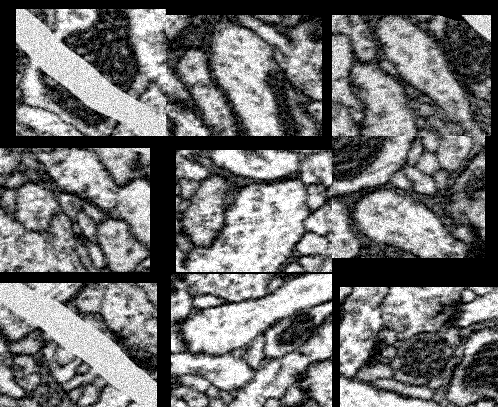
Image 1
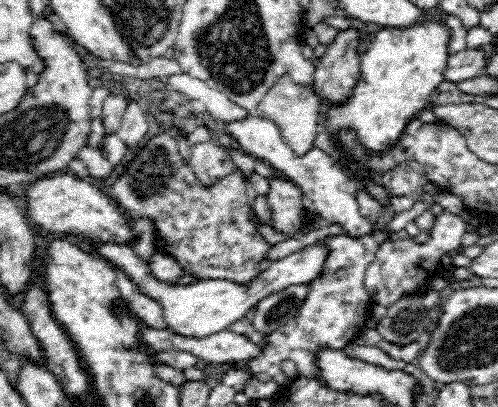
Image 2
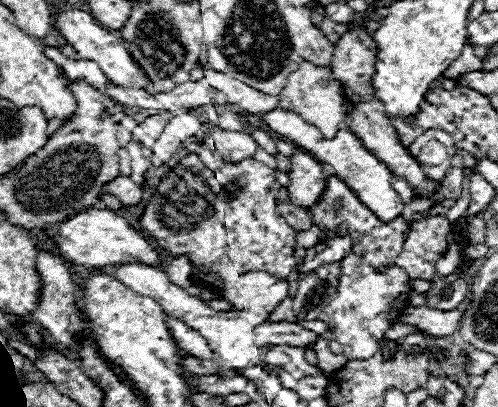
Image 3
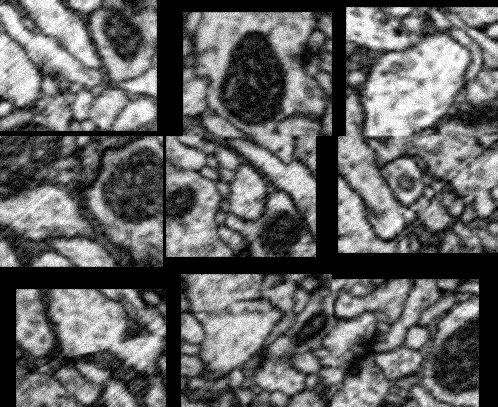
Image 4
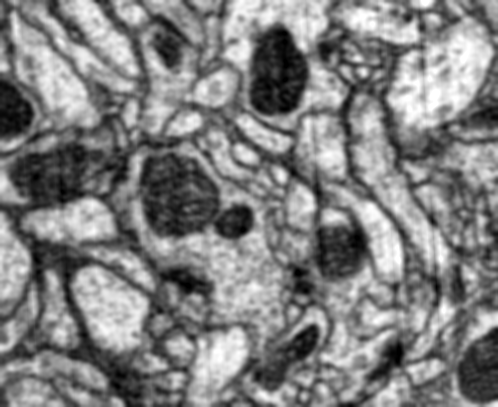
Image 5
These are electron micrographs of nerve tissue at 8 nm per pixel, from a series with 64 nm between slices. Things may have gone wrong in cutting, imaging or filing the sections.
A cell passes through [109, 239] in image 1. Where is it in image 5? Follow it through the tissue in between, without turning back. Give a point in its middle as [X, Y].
[301, 202]

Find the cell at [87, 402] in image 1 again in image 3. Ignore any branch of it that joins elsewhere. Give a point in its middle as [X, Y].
[452, 184]

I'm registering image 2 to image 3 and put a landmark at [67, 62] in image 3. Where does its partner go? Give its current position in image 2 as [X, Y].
[45, 23]

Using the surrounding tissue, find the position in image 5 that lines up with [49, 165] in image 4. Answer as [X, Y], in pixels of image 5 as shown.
[92, 176]

